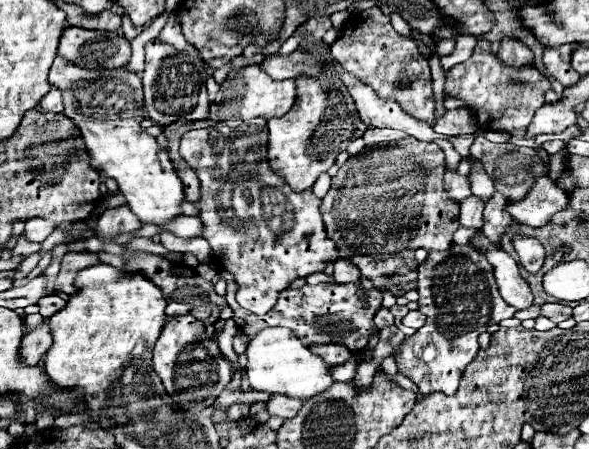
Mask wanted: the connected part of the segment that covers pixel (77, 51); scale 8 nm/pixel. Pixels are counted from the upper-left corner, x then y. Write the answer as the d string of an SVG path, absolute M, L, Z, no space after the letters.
M67 27L61 35L57 53L83 69L119 69L127 65L131 45L111 31Z

